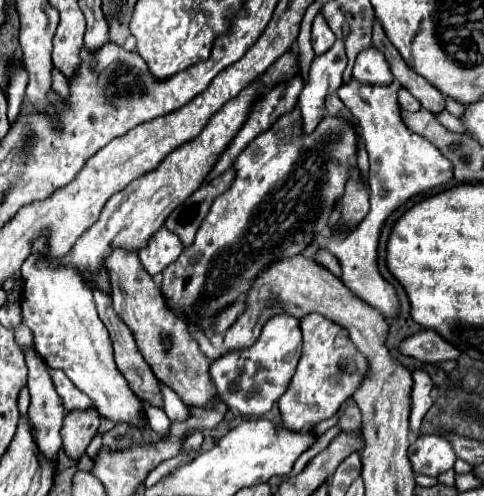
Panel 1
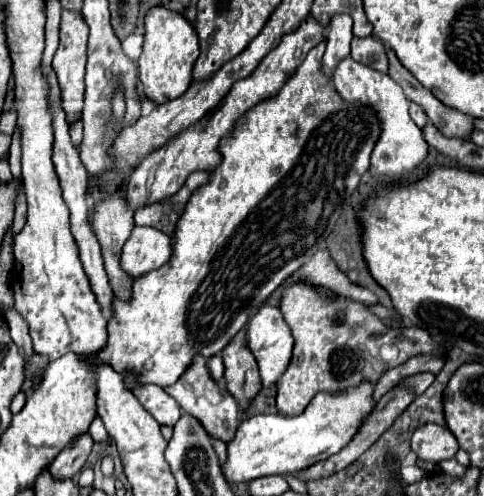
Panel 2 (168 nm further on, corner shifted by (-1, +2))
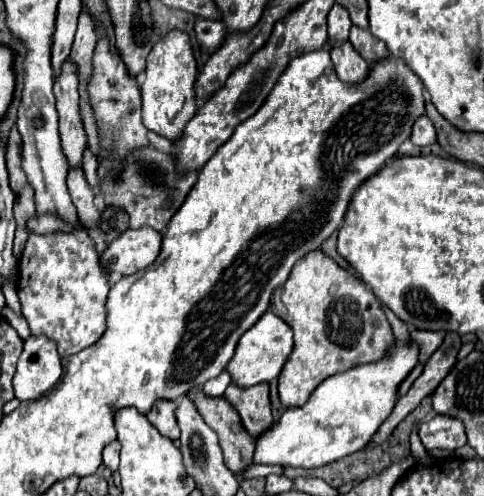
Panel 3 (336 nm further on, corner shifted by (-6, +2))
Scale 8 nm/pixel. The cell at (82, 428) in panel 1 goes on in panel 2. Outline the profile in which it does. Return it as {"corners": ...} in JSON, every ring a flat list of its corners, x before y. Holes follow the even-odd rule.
{"corners":[[81,433,77,435,71,445,67,445,51,463,51,473,55,473,55,477,59,479,71,479,75,473,79,473,91,453,93,447,93,439,89,433]]}

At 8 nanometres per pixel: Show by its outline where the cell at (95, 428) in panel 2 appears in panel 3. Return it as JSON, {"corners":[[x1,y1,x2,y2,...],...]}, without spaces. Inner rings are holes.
{"corners":[[112,441,110,445,104,447,104,465,114,473,118,471,118,453,120,453,120,443]]}

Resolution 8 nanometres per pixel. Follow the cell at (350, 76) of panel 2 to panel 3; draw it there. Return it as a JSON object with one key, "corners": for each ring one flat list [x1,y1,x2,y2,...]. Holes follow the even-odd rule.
{"corners":[[350,41,344,43,328,43,328,53,336,67,336,73,346,83,360,83,366,75,370,65,356,53]]}

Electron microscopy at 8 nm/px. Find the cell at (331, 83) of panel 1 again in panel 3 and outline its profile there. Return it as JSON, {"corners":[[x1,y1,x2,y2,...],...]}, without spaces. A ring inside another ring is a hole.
{"corners":[[334,3,334,7,328,13,328,35,332,41,346,41,348,39,348,29,352,27,352,21,348,17,348,11]]}

